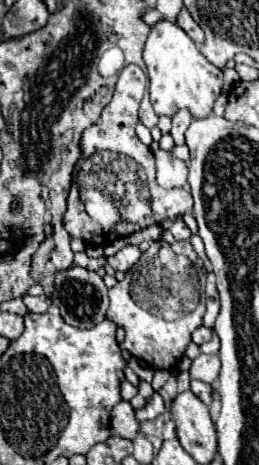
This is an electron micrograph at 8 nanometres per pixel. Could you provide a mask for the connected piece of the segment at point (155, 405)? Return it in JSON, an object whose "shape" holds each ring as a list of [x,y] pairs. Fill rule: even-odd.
{"shape":[[[155,392],[155,394],[151,396],[149,404],[147,404],[145,408],[137,410],[137,420],[139,420],[139,422],[143,422],[143,420],[151,420],[151,418],[155,418],[155,416],[159,416],[159,414],[163,414],[164,412],[164,401],[162,397]]]}

